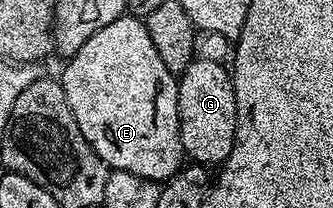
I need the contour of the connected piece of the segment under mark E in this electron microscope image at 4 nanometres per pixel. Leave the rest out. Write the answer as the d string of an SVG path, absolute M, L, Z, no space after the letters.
M124 16L105 24L101 32L93 32L76 54L66 59L67 67L61 73L69 108L73 108L73 120L81 128L81 136L89 140L93 152L111 170L133 172L133 176L145 176L145 180L162 184L185 165L185 155L179 135L179 83L176 75L165 68L153 40L149 40L147 23L142 18Z

